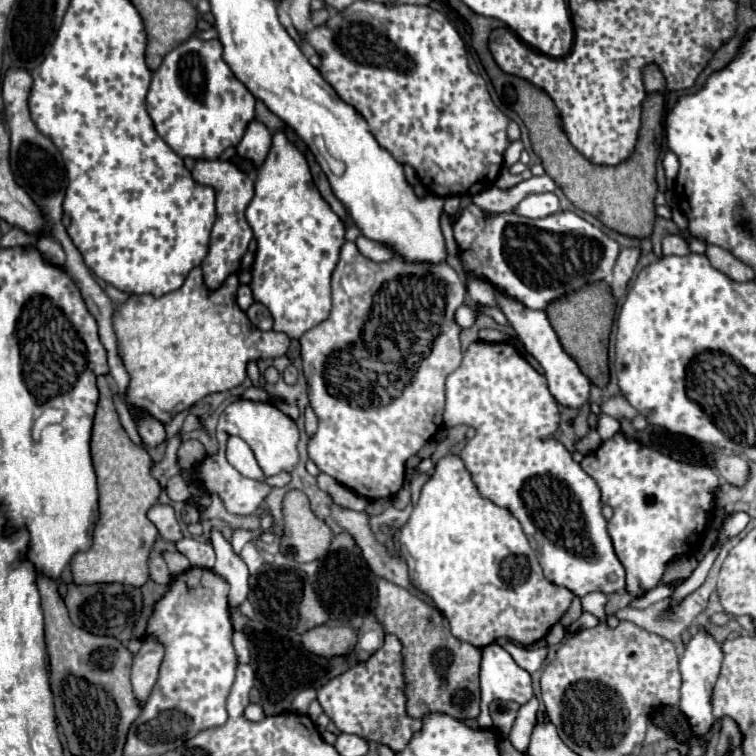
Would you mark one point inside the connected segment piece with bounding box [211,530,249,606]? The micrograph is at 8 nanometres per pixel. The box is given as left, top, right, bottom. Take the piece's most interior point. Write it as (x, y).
(229, 565)

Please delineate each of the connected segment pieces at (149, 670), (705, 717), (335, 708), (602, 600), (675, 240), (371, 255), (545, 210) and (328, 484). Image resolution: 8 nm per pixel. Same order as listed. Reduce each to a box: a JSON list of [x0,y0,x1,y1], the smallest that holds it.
[[131,638,163,706],[679,628,723,736],[317,636,421,752],[581,592,607,614],[663,234,689,256],[355,234,395,262],[513,192,561,218],[315,472,367,512]]

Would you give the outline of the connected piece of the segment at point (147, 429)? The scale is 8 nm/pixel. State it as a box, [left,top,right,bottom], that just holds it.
[135,416,165,448]

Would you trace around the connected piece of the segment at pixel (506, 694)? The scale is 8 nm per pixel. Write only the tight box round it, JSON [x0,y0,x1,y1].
[477,642,533,728]

